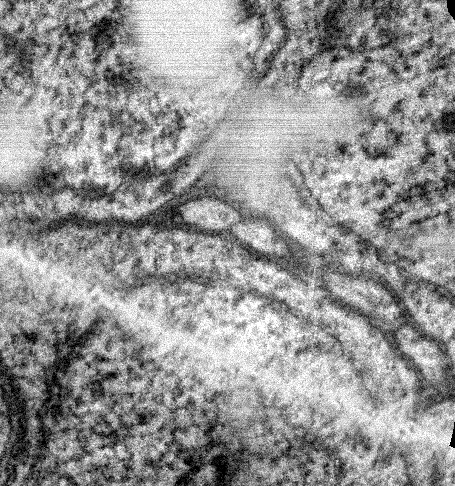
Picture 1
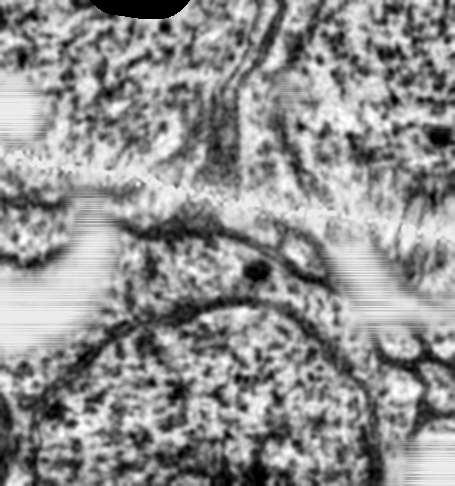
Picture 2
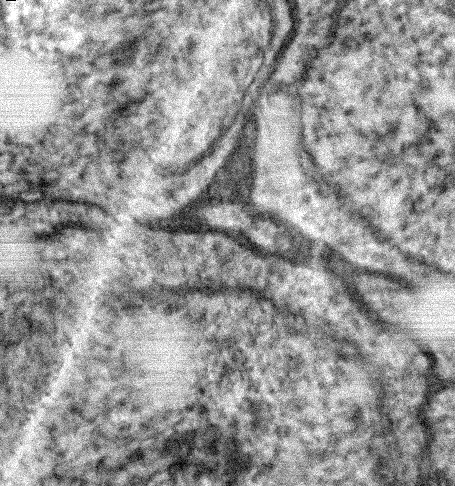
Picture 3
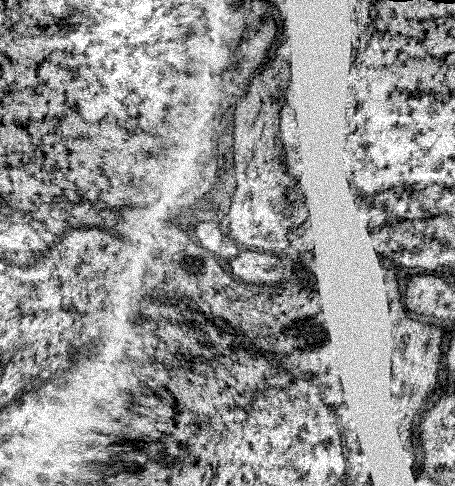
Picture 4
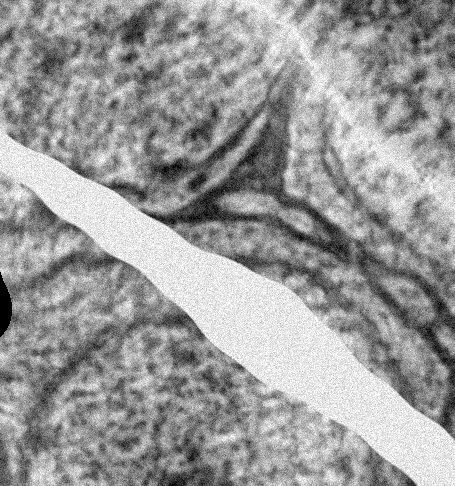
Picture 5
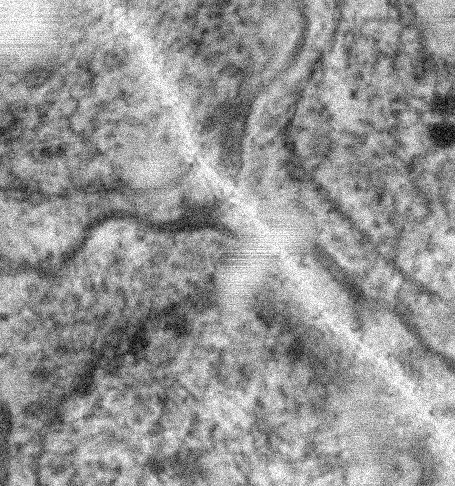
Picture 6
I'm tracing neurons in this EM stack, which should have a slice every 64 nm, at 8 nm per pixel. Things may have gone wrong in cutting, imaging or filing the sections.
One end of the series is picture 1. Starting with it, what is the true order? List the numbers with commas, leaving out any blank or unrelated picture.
1, 5, 3, 2, 6, 4

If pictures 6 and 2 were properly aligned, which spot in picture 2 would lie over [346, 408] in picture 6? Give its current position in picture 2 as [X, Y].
[347, 400]

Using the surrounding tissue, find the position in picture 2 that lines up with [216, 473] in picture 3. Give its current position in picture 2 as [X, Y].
[233, 484]

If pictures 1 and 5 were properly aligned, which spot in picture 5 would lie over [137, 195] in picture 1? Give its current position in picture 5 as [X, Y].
[168, 192]

